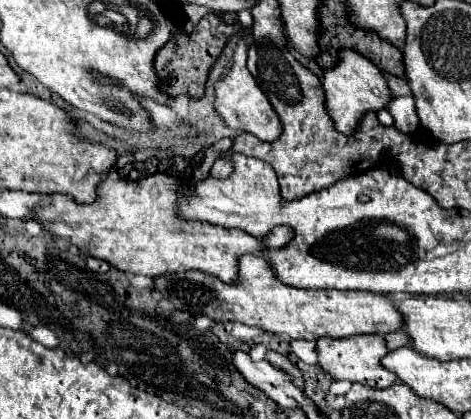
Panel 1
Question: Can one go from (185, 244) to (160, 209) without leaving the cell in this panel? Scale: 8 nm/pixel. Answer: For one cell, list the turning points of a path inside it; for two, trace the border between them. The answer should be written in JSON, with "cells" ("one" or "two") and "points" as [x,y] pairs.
{"cells":"one","points":[[162,233]]}

